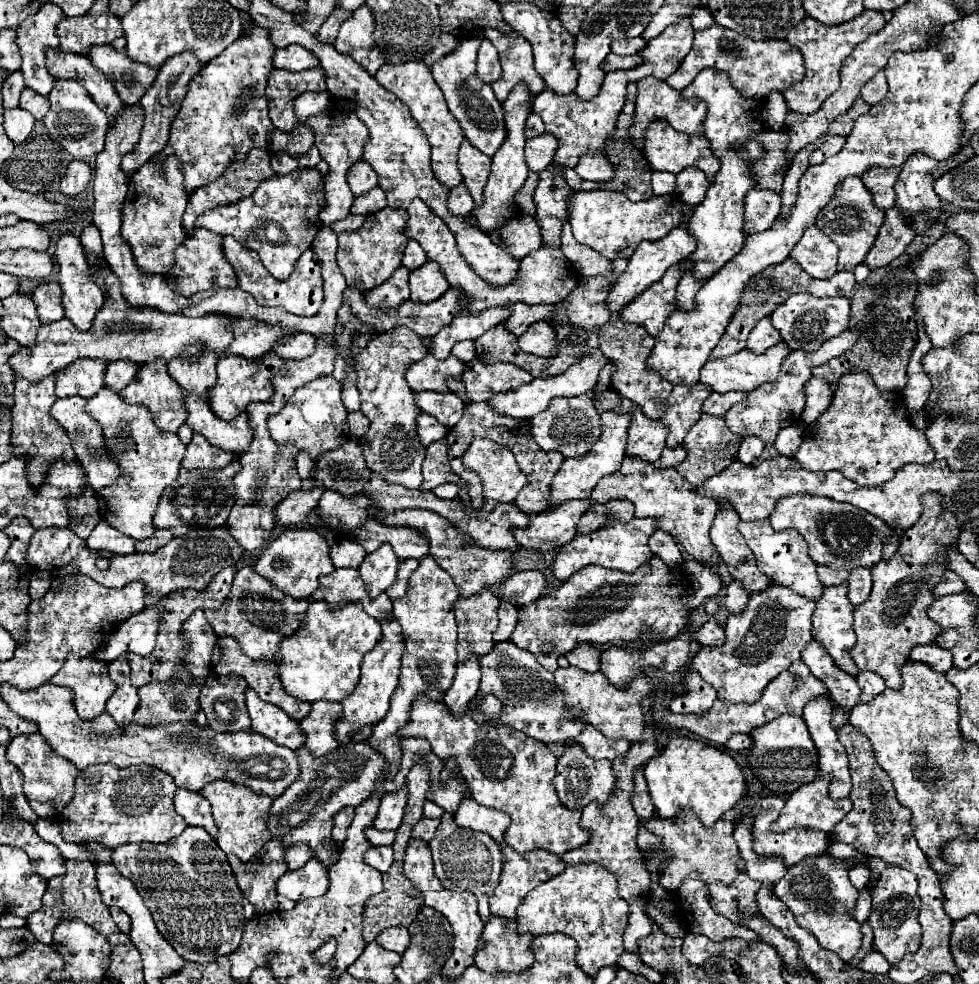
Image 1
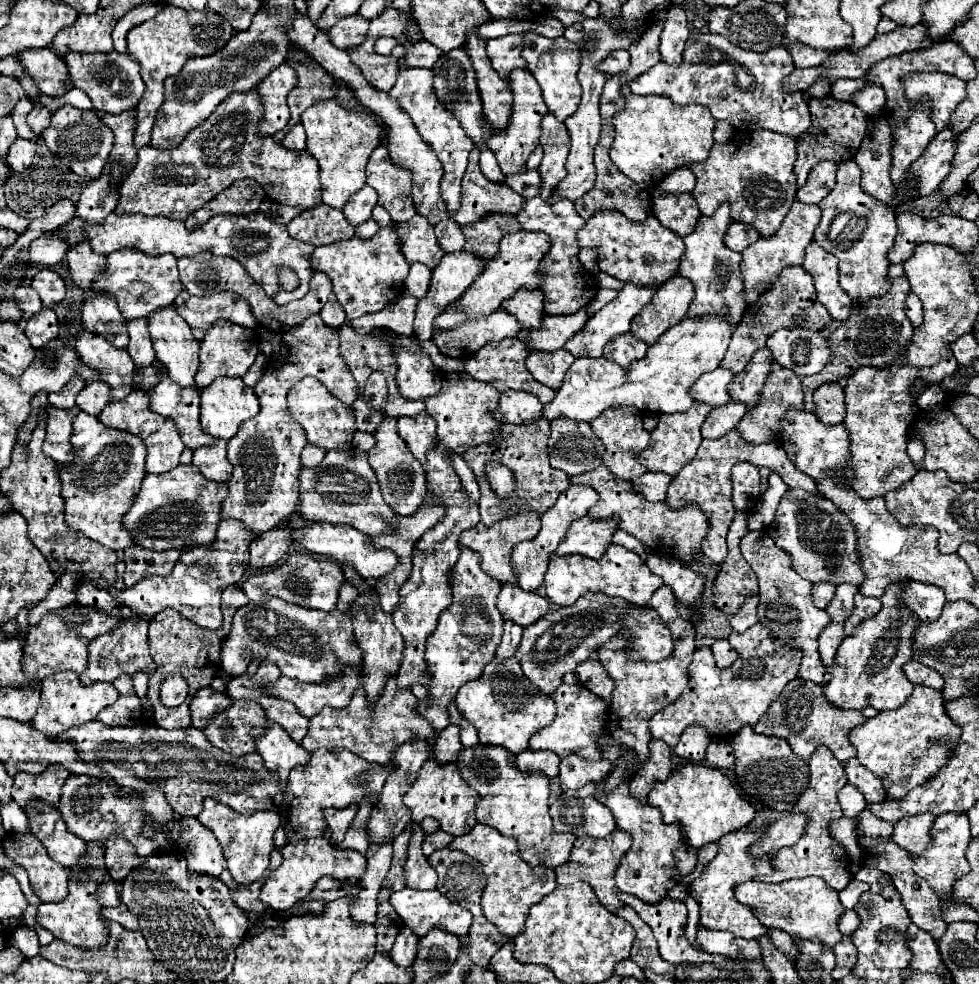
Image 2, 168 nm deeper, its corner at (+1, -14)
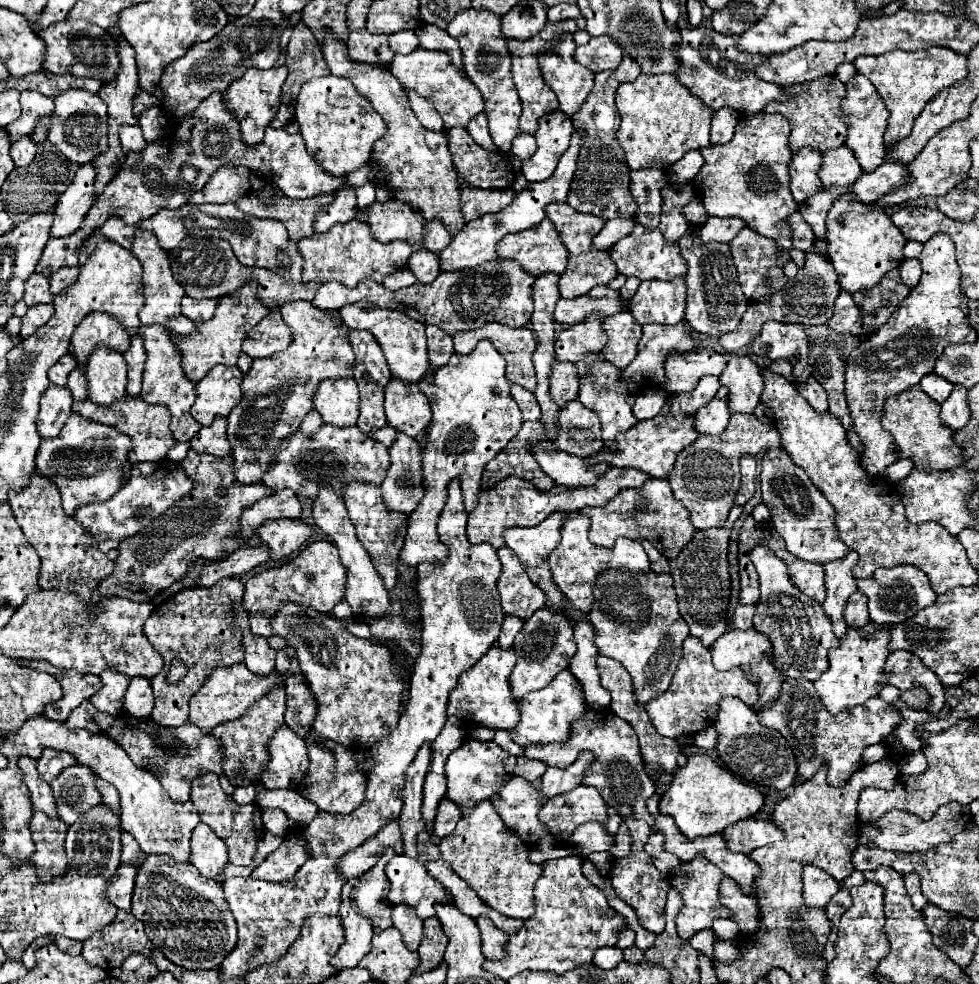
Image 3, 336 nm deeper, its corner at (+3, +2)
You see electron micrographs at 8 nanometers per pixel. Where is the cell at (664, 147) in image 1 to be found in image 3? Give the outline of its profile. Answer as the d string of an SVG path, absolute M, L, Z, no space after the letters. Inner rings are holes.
M781 114L743 116L731 142L701 150L705 164L693 178L695 192L709 216L741 218L761 236L773 238L781 250L793 248L787 220L797 210L793 196L789 196L789 132L789 122Z

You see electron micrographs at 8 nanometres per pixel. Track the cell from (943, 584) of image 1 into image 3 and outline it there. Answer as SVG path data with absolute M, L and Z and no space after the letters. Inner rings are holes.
M897 566L897 568L879 568L871 578L857 580L857 590L869 600L871 620L877 624L899 624L909 620L917 610L935 602L937 594L931 590L931 584L919 568L913 566Z

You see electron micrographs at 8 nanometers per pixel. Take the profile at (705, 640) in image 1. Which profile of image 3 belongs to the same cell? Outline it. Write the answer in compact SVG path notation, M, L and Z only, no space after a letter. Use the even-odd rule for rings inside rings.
M755 628L751 630L729 630L725 632L725 636L719 636L717 644L713 646L711 654L713 654L713 666L717 670L731 670L731 668L741 668L747 672L749 680L753 680L753 684L757 684L759 688L759 698L755 702L755 710L763 710L767 704L773 704L779 694L781 694L781 684L783 684L783 676L781 672L777 672L777 668L771 664L769 660L769 652L771 652L771 640L769 636L763 636L763 632L757 632Z

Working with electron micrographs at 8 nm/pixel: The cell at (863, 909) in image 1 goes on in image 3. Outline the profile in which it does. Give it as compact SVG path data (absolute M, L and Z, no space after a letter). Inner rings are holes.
M839 888L839 892L827 902L825 914L827 914L827 918L829 918L833 924L837 924L837 920L843 916L843 912L845 912L847 908L851 908L851 904L853 904L853 900L851 900L849 890L847 890L847 888Z

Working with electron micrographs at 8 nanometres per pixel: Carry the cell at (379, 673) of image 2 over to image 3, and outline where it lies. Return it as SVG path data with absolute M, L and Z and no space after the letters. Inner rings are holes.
M321 486L317 492L317 498L313 502L313 520L315 526L319 526L339 548L341 562L347 568L347 602L353 608L353 616L385 616L389 614L389 596L383 586L383 580L379 572L373 568L373 562L369 560L369 554L365 552L363 544L355 536L353 522L349 520L349 514L345 512L343 496L339 496L333 488Z

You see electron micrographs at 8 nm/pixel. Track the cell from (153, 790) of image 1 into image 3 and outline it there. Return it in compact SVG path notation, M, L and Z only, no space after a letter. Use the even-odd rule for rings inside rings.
M75 764L51 782L57 812L65 824L71 826L79 814L85 814L89 808L101 804L101 794L95 788L95 780L97 776L93 770Z

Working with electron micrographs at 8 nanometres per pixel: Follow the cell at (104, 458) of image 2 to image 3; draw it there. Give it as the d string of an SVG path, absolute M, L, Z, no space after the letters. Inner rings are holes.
M71 414L55 440L41 440L35 468L41 476L51 482L55 480L55 486L61 492L63 508L69 516L73 516L77 506L109 500L121 488L121 464L129 462L125 452L129 452L129 440L125 440L125 436L121 436L115 428L105 428L85 420L83 416Z

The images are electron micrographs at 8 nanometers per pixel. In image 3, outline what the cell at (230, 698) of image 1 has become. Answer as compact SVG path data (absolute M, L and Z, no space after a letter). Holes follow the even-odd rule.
M273 688L261 700L251 704L241 718L237 718L229 724L219 724L211 732L223 748L223 772L233 786L249 786L249 784L261 782L259 780L261 772L269 764L269 750L267 750L269 740L273 738L275 730L285 722L283 720L285 700L287 700L285 688Z

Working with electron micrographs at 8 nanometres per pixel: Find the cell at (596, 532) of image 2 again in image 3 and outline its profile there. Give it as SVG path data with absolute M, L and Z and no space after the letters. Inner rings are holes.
M649 478L647 484L643 484L639 488L625 488L607 506L585 508L585 510L581 510L581 514L587 514L591 518L589 540L595 546L613 548L615 538L619 538L619 536L625 536L631 540L643 538L643 540L663 546L663 548L659 548L659 552L667 560L675 558L695 532L695 528L689 520L689 512L685 510L685 506L679 500L675 500L671 486L665 478L663 480Z

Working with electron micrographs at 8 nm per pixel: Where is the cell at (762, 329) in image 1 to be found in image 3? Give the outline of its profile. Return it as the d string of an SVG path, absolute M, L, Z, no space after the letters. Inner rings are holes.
M731 356L727 368L719 376L721 384L729 388L731 414L751 414L759 404L763 392L761 370L747 356Z

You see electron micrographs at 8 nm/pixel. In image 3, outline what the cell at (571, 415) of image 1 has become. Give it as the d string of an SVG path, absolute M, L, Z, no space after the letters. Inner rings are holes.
M579 400L569 402L567 408L561 410L561 428L555 444L557 448L581 458L599 452L603 448L603 438L597 414L585 408Z

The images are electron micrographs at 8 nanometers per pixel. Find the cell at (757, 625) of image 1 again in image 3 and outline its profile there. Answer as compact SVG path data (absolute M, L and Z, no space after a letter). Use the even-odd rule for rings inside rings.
M689 636L683 642L683 658L677 666L671 686L667 688L665 694L649 700L645 708L651 716L655 730L661 736L679 738L681 734L695 734L705 730L705 724L713 724L717 712L717 700L725 696L739 698L747 706L753 706L757 702L757 686L747 680L741 668L733 668L729 672L717 672L711 664L711 651L705 648L698 638Z

